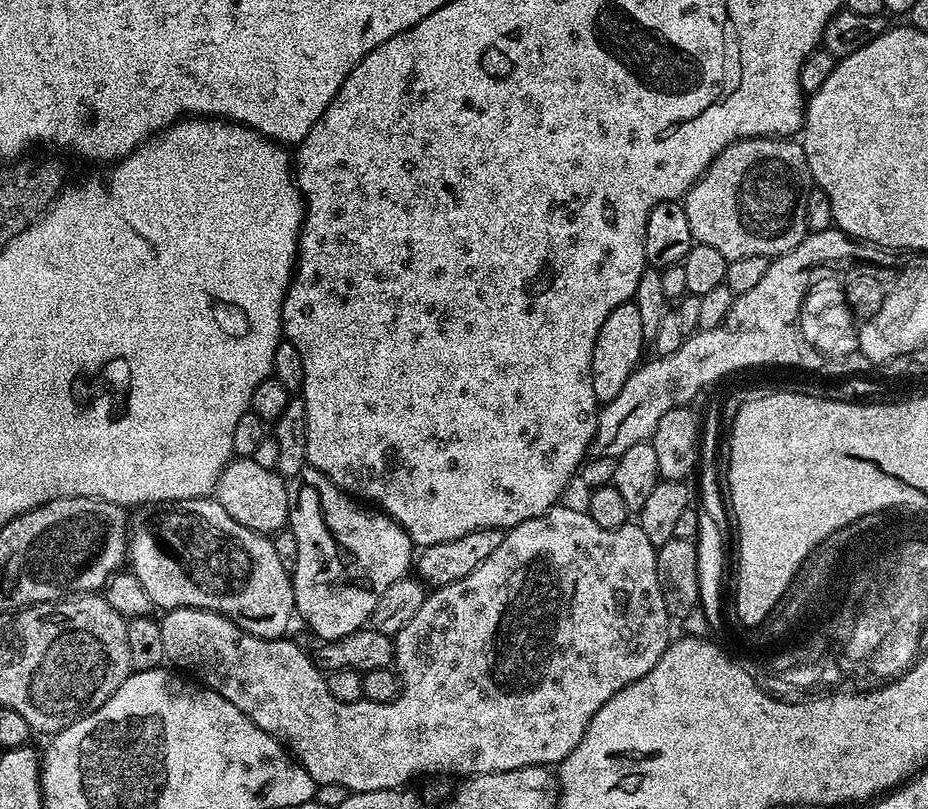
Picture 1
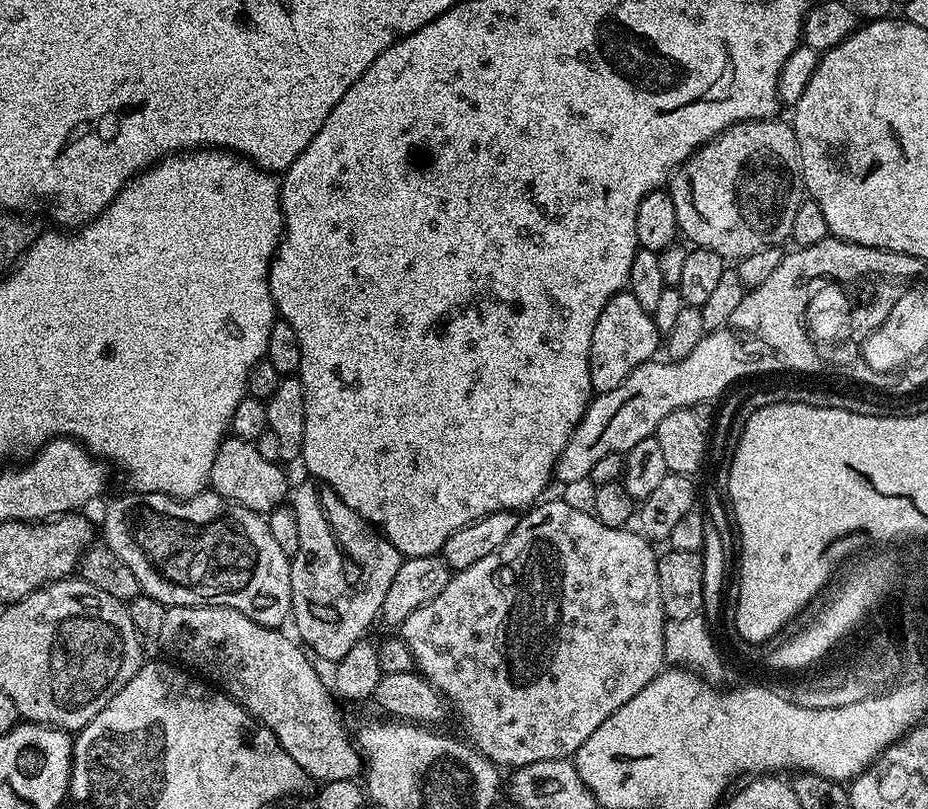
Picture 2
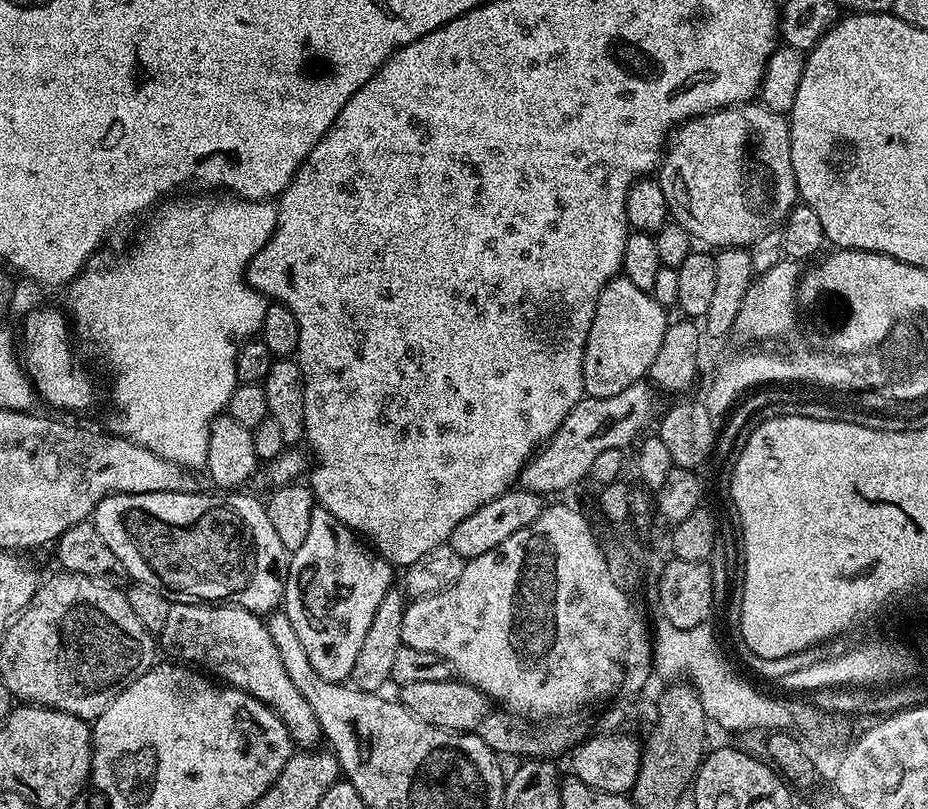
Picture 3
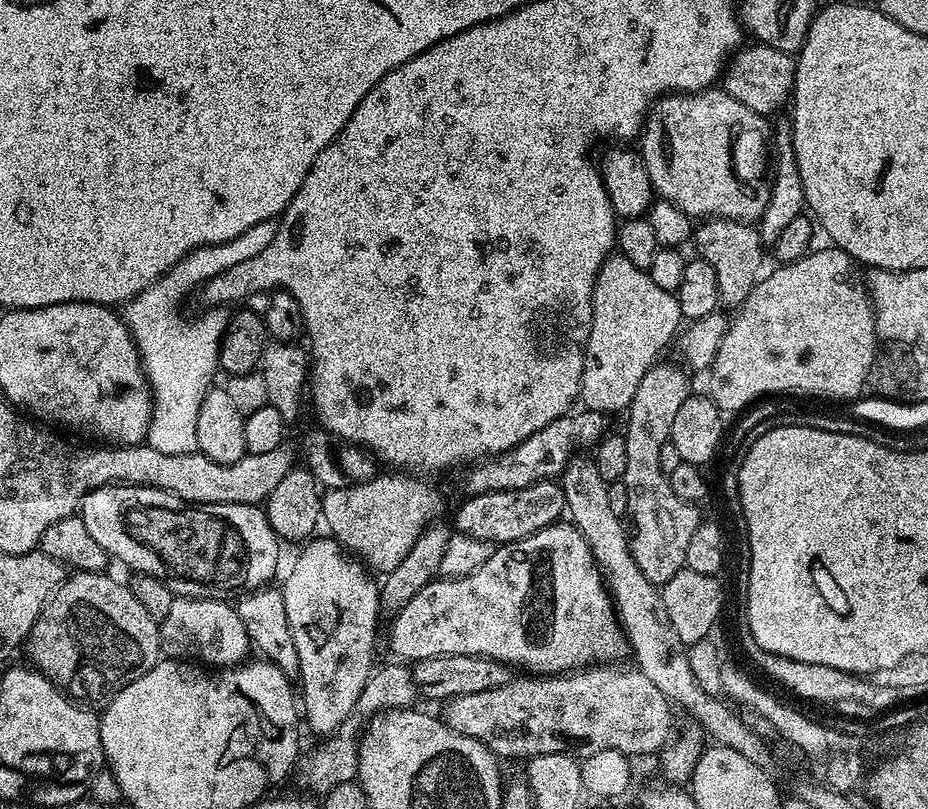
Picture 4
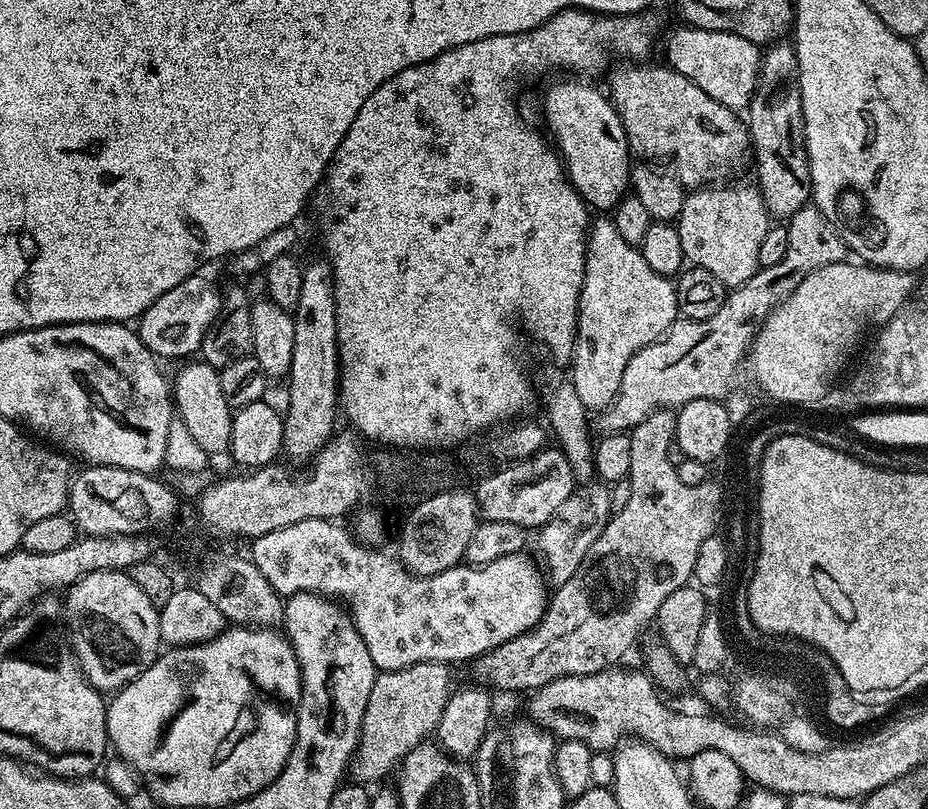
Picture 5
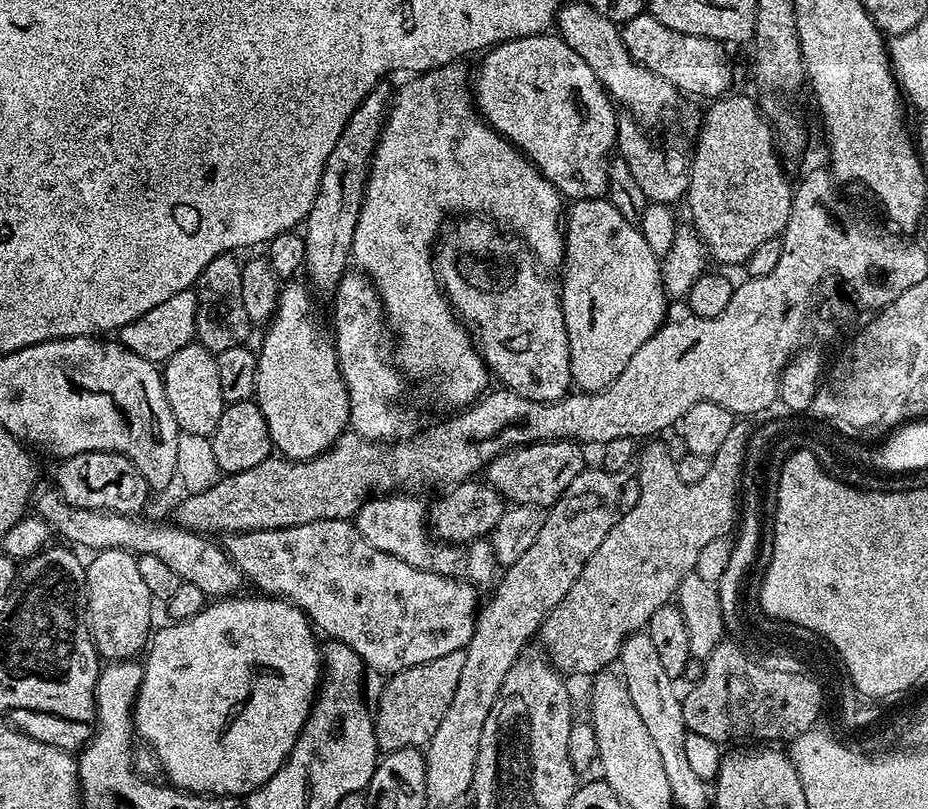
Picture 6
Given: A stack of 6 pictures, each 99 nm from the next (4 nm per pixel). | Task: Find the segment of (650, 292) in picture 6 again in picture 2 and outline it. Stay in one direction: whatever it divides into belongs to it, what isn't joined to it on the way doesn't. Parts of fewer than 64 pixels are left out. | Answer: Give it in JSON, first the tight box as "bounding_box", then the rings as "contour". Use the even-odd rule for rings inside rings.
{"bounding_box":[590,290,662,394],"contour":[[[627,290],[619,292],[606,302],[606,310],[598,314],[598,323],[594,326],[594,338],[590,338],[590,382],[593,393],[599,394],[622,386],[638,366],[653,359],[661,347],[662,337],[652,320],[652,313],[642,310],[638,298]]]}

